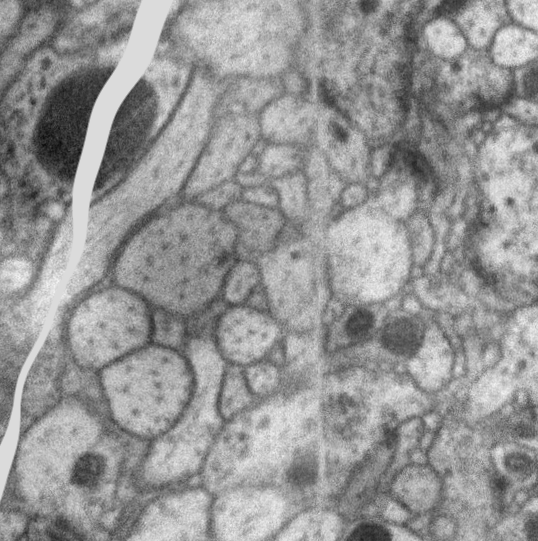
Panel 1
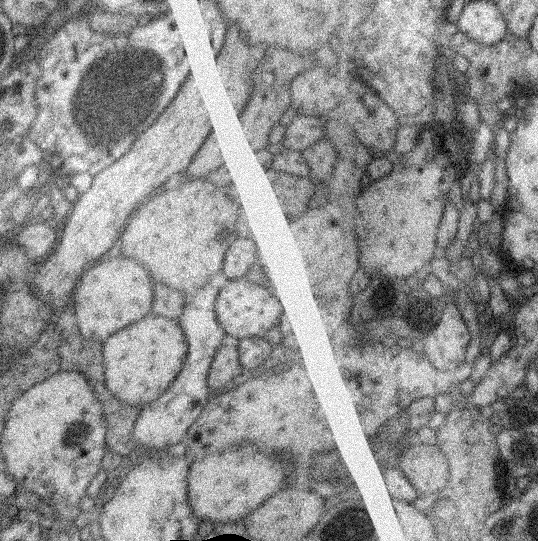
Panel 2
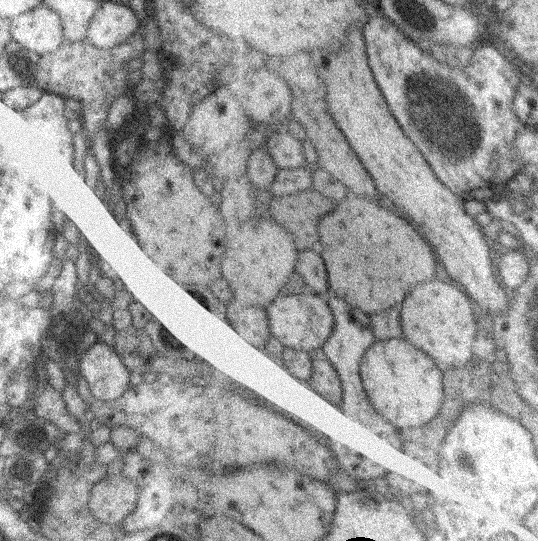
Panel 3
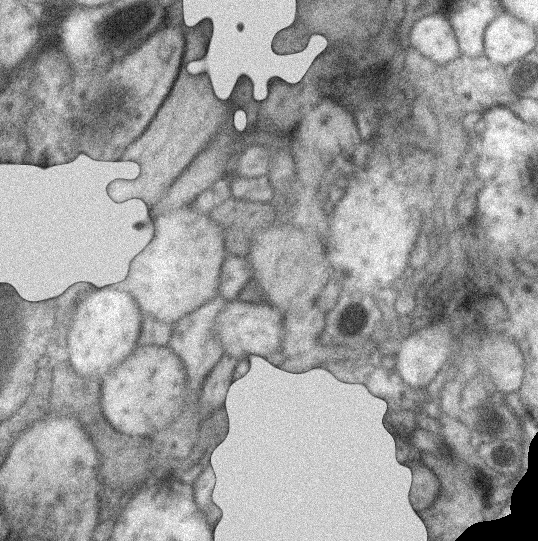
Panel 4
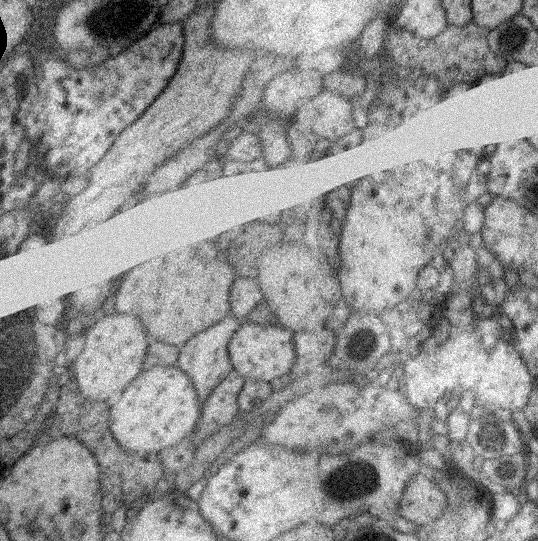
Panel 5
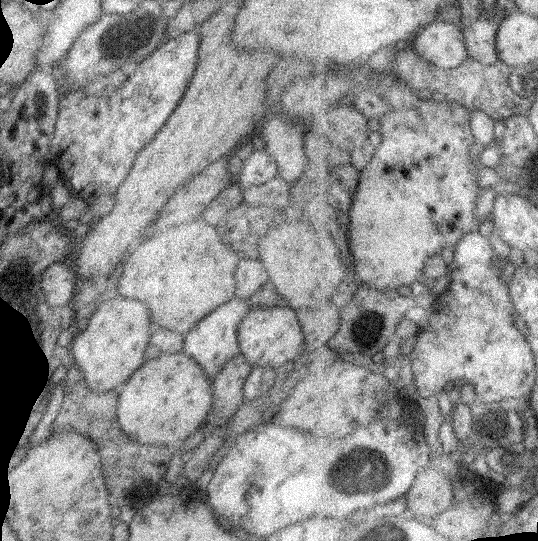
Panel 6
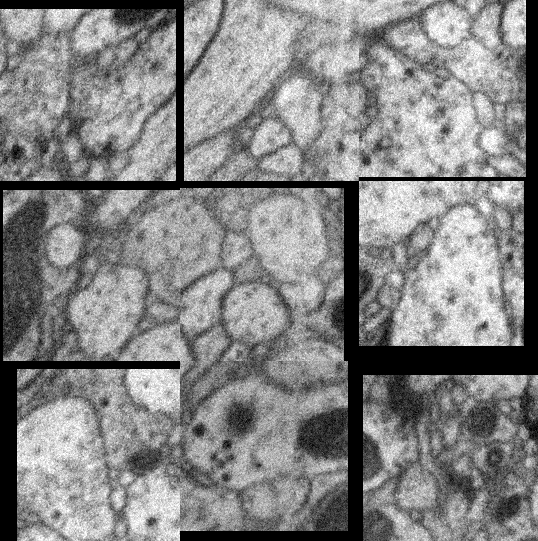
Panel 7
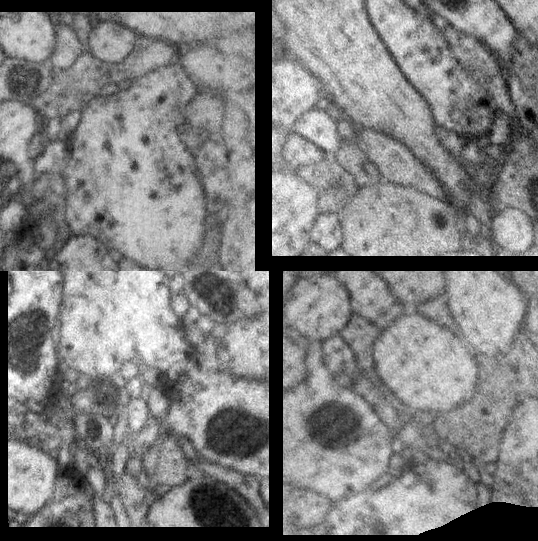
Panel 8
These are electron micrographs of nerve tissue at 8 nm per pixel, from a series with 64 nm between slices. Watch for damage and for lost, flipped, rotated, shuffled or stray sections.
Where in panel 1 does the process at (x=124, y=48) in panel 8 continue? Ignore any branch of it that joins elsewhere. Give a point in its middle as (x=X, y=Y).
(x=445, y=38)

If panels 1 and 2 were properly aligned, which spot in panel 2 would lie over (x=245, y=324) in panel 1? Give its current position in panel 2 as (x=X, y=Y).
(x=242, y=299)

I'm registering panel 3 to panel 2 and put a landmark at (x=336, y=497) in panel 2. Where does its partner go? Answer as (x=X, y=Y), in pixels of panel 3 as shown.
(x=185, y=523)

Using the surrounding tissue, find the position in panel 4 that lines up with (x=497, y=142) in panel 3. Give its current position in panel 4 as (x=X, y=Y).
(x=42, y=145)

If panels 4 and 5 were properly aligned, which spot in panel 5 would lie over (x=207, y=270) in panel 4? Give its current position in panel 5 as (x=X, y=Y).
(x=216, y=293)

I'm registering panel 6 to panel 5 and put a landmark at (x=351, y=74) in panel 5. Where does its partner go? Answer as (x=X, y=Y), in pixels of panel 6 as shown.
(x=367, y=89)

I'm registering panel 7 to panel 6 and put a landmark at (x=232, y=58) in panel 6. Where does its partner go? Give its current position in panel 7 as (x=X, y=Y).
(x=254, y=23)

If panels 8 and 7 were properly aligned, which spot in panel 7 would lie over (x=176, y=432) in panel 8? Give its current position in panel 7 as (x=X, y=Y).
(x=407, y=457)

